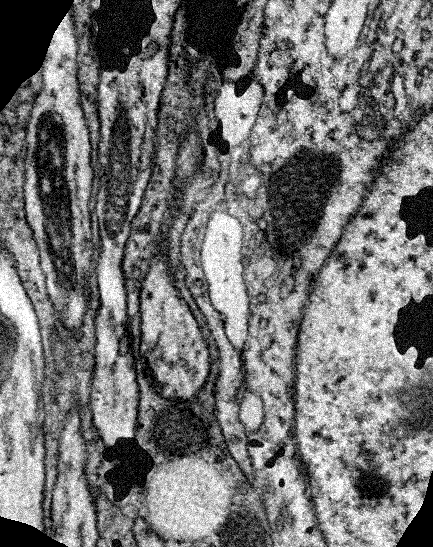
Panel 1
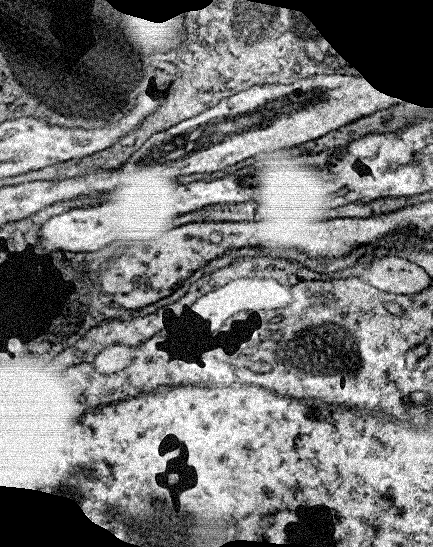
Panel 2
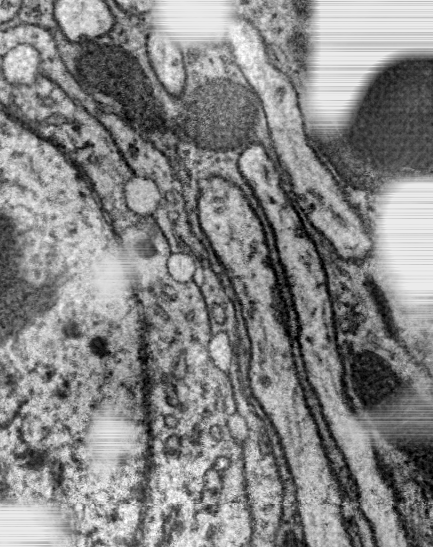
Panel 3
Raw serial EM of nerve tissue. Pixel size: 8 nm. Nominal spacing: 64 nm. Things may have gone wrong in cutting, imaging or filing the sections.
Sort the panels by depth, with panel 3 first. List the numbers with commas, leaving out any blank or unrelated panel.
3, 2, 1

